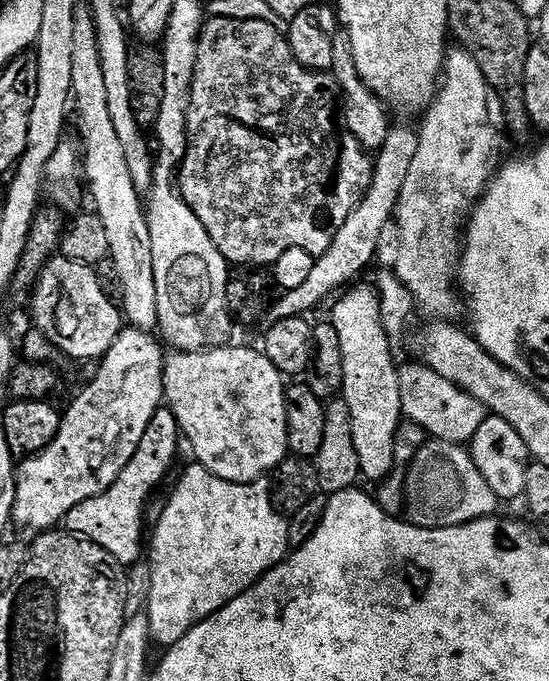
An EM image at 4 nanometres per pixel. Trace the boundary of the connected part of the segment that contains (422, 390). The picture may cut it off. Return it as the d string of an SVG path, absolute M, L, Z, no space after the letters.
M421 367L421 372L412 376L412 389L407 389L406 416L433 437L450 440L453 444L467 445L472 436L482 426L486 408L471 392L465 391L452 381L438 375L430 367Z

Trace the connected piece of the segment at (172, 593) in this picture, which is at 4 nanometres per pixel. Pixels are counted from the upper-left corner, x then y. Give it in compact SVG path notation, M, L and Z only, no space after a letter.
M193 462L184 472L184 477L180 480L180 486L173 492L168 500L168 505L164 508L164 513L160 516L160 521L156 524L156 533L150 536L150 556L152 552L152 589L148 592L148 608L152 611L150 615L150 632L164 643L164 646L177 644L185 634L194 626L201 624L206 618L210 618L218 610L222 610L234 598L238 598L248 588L253 588L275 564L281 564L290 551L288 545L288 520L283 511L274 503L274 496L271 491L259 488L259 483L239 484L230 482L226 478L216 476L209 468L205 468L199 462Z

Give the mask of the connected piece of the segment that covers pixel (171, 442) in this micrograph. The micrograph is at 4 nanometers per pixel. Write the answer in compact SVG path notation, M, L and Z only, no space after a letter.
M160 410L149 422L149 428L142 438L137 452L121 472L121 476L104 493L80 504L74 518L85 528L91 540L102 546L119 560L121 565L129 566L146 552L146 532L144 536L144 507L152 496L152 491L163 482L176 460L180 448L182 428L178 418L171 410Z

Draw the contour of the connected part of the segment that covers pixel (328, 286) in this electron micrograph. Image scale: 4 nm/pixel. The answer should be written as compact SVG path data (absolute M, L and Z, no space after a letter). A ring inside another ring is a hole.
M398 124L391 127L389 137L386 138L383 148L375 157L372 182L368 185L364 199L340 227L332 245L325 253L316 257L316 265L310 278L307 278L306 282L297 289L285 291L281 295L281 300L273 308L271 305L270 316L272 312L273 321L285 320L291 316L303 317L308 314L304 312L318 307L331 292L339 293L345 286L351 285L356 280L355 276L375 258L376 251L380 248L380 239L383 238L388 223L391 220L393 223L397 215L402 186L406 186L406 176L410 174L410 162L418 154L419 142L420 135L414 128L398 126ZM343 284L346 285L343 286Z

